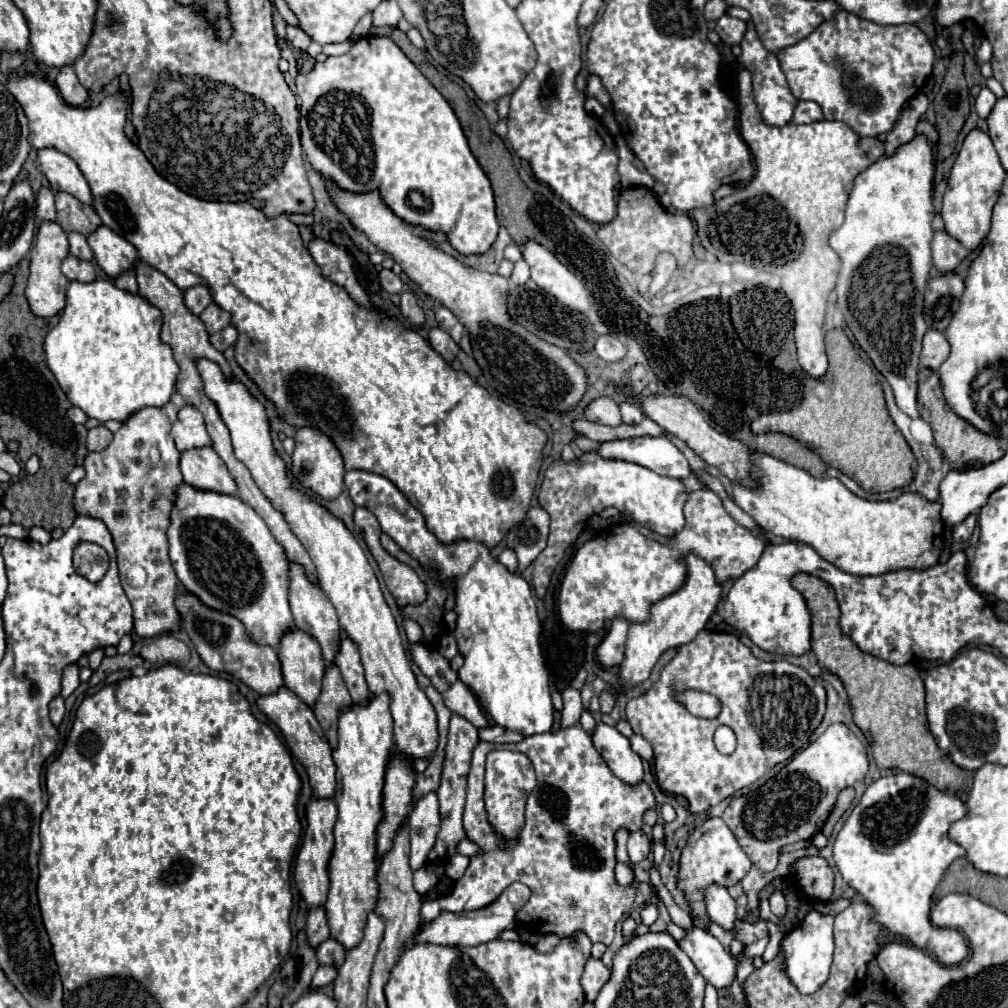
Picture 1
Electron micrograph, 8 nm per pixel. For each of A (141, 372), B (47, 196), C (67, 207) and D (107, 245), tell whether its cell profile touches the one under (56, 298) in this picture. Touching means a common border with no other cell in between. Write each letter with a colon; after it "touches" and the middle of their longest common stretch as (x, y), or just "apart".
A: touches (65, 298)
B: touches (47, 220)
C: touches (61, 227)
D: apart

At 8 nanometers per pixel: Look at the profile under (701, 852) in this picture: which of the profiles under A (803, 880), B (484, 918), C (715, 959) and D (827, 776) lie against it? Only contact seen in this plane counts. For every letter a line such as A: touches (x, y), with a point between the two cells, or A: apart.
A: apart
B: apart
C: touches (700, 926)
D: touches (737, 840)

